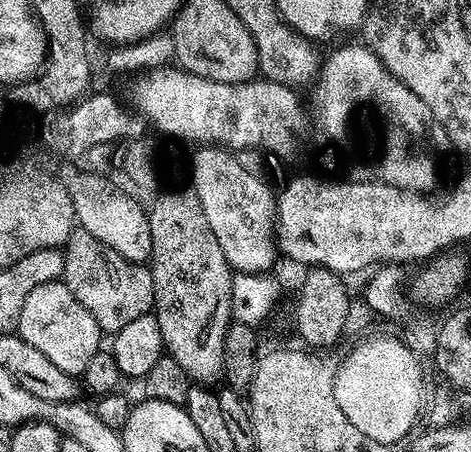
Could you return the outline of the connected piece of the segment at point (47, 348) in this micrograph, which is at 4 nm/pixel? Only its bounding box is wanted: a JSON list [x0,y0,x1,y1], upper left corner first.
[16,280,103,376]

